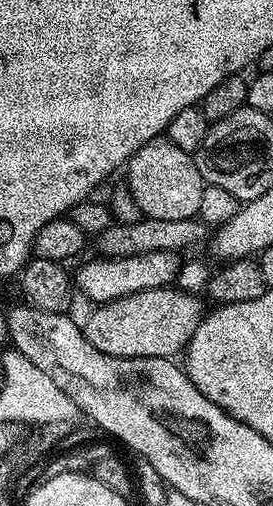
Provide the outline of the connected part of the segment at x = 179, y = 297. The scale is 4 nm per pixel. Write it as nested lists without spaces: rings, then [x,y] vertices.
[[[175,286],[142,290],[108,304],[93,307],[88,321],[83,321],[84,336],[102,354],[118,358],[167,356],[176,358],[187,349],[194,330],[202,319],[199,295],[182,292]]]

